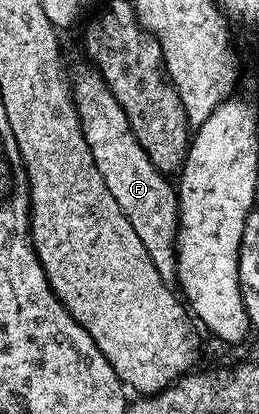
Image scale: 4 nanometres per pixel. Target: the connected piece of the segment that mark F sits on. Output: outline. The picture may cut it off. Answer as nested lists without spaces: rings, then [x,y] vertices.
[[[96,72],[81,74],[72,79],[71,93],[79,116],[83,140],[91,148],[91,160],[107,184],[107,192],[115,196],[115,204],[127,216],[135,236],[143,240],[147,256],[155,264],[161,277],[169,280],[177,273],[177,192],[174,183],[166,175],[160,174],[135,136],[119,100],[115,100],[109,86]]]

